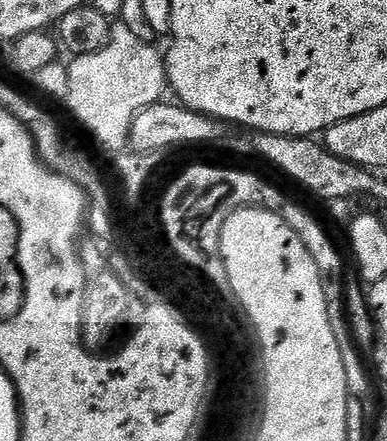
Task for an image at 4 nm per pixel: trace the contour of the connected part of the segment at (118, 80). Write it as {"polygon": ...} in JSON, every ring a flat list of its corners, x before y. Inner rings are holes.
{"polygon":[[123,24,112,27,109,42,99,48,98,51,87,55,74,57,69,66,69,79,67,80,67,96,64,101,69,105,69,110,93,133,93,138,105,150,121,152,129,145,129,129,139,112,143,108,154,106,162,101,164,90,167,90,167,75,165,72,165,60,159,53,156,45,139,40,131,28]]}

